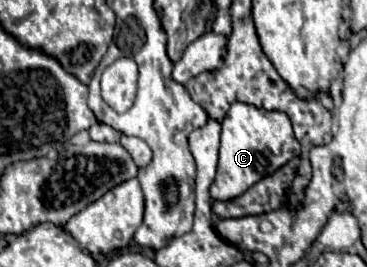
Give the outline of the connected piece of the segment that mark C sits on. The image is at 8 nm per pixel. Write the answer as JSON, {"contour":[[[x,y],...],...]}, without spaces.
{"contour":[[[233,102],[221,122],[221,148],[217,176],[211,186],[213,200],[231,200],[241,196],[257,180],[273,174],[277,168],[301,154],[299,142],[293,136],[291,120],[283,112],[269,112],[251,104]]]}

